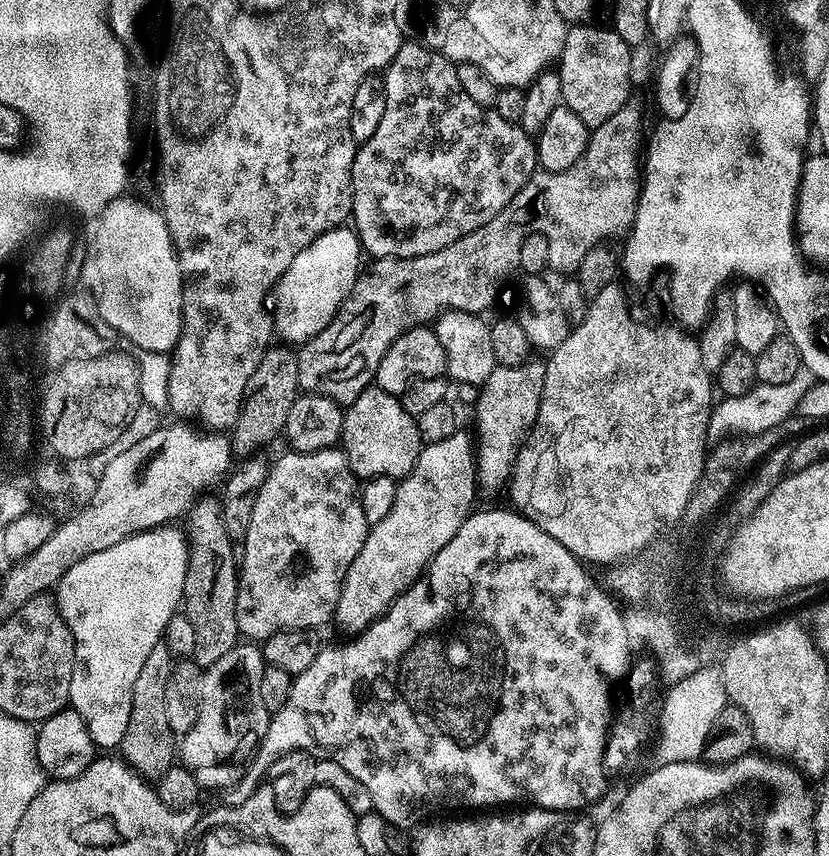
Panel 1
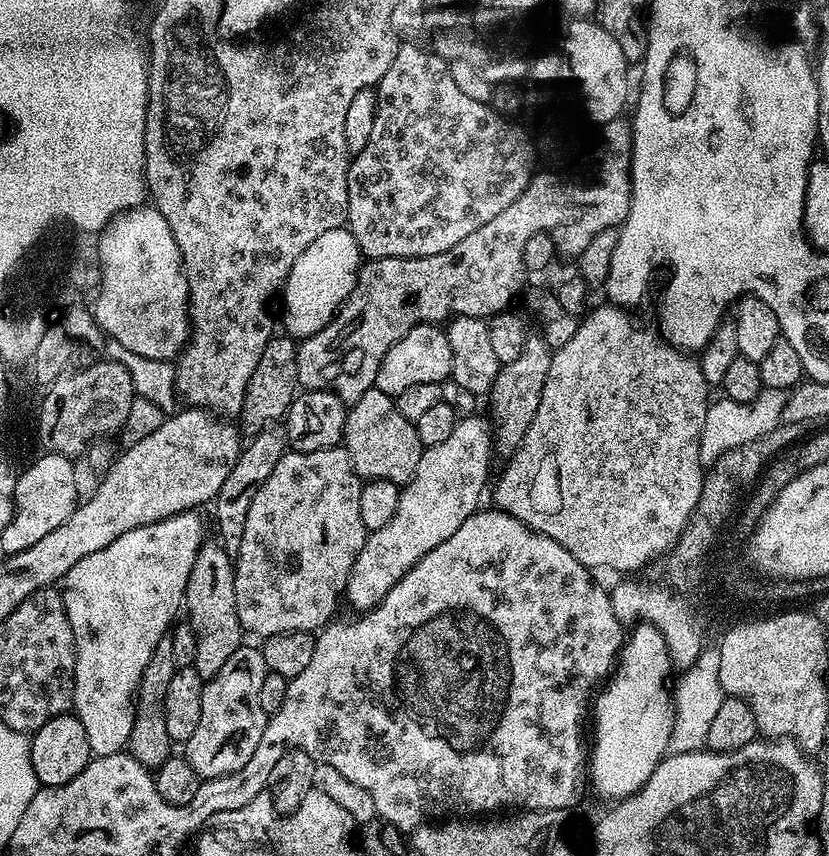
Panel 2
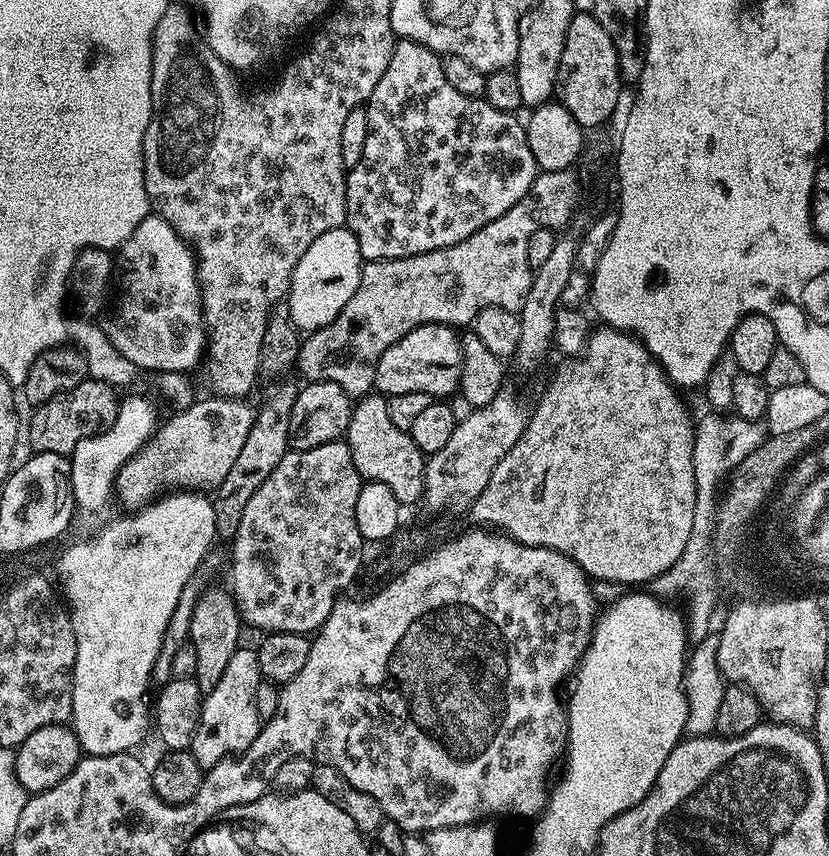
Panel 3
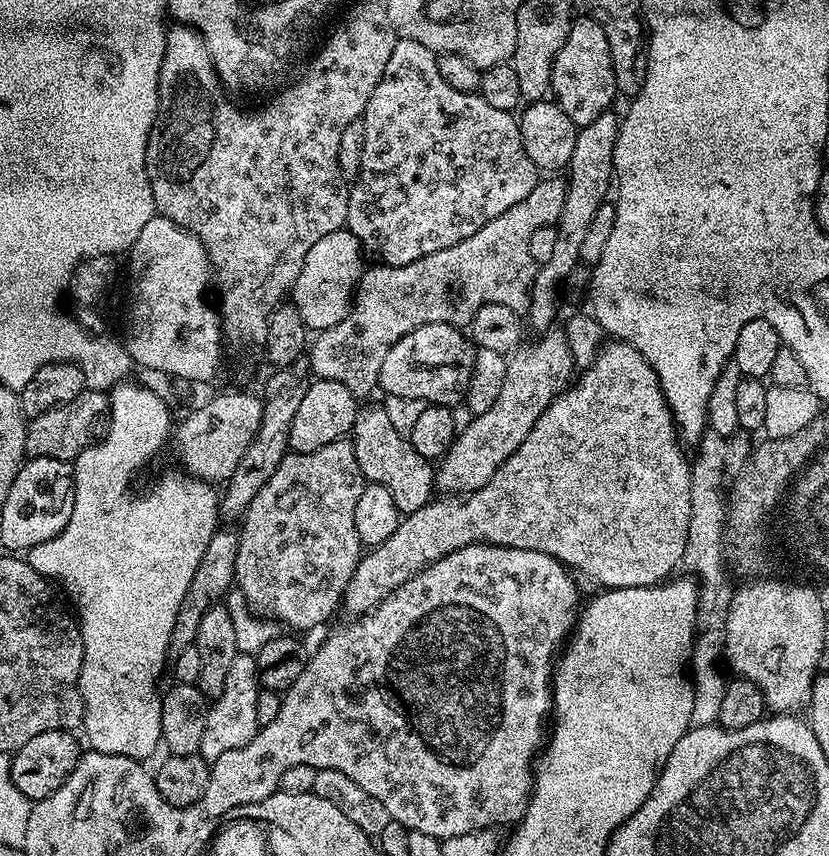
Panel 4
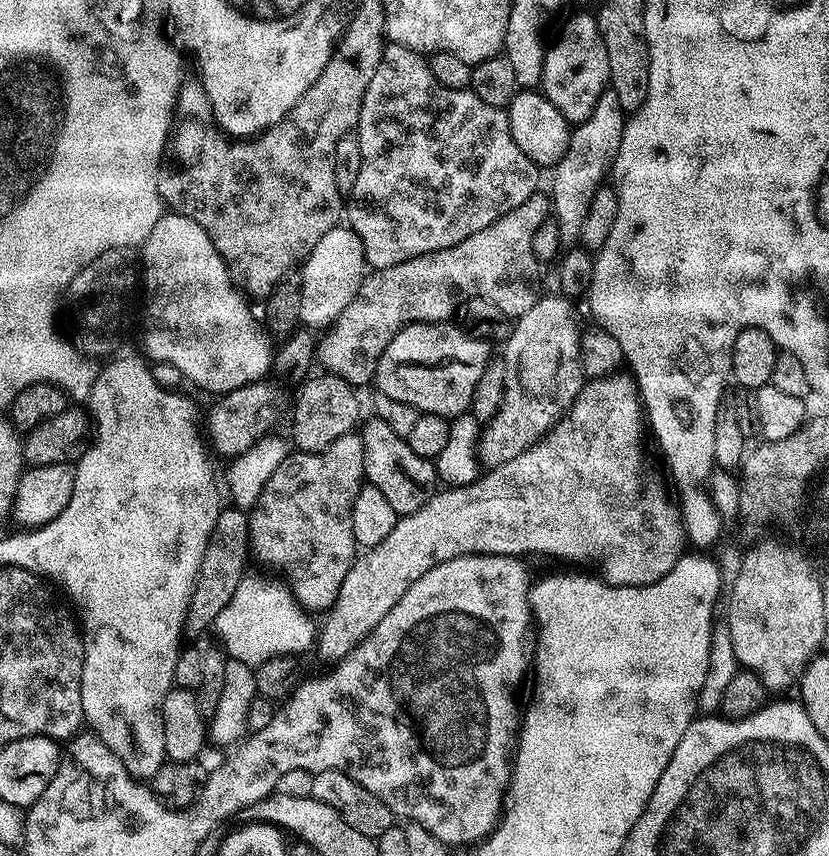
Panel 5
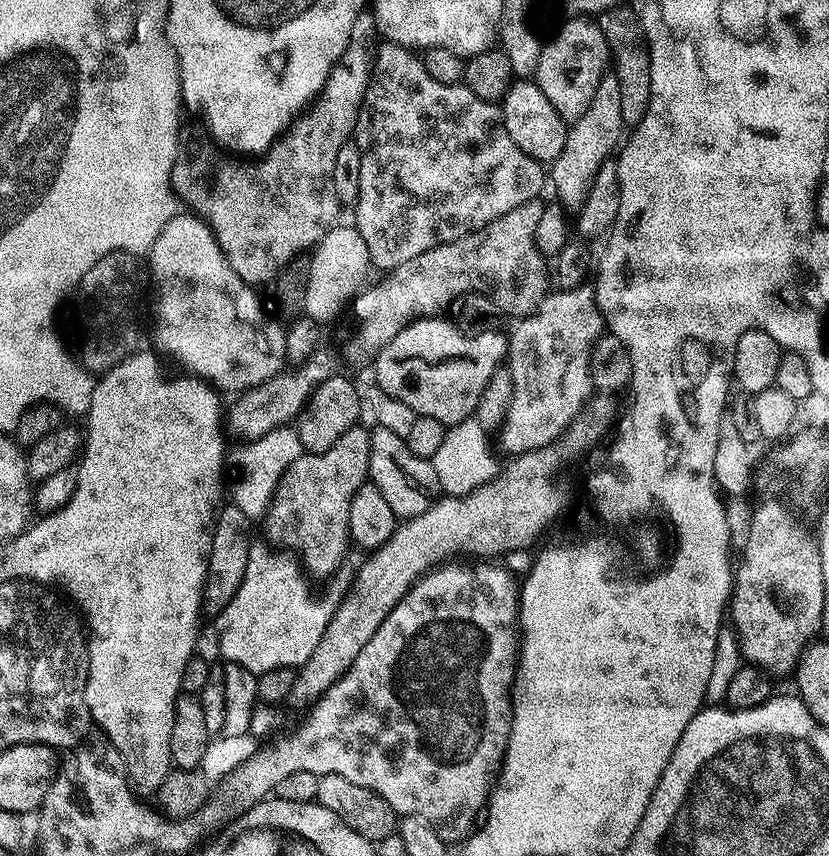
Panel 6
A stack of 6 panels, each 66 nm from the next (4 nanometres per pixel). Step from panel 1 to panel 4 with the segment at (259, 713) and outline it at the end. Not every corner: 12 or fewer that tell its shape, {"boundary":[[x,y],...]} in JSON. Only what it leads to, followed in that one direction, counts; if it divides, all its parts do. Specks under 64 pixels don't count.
{"boundary":[[238,654],[205,711],[198,753],[215,762],[258,731],[255,655]]}

